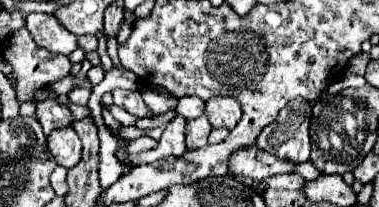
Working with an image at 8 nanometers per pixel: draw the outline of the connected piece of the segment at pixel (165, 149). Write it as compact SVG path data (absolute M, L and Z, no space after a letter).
M177 115L171 123L167 123L167 129L163 131L159 145L153 151L145 151L139 155L129 155L129 159L133 159L135 165L143 165L143 163L153 163L159 159L165 159L169 155L183 155L185 149L185 119L181 119L181 115Z

